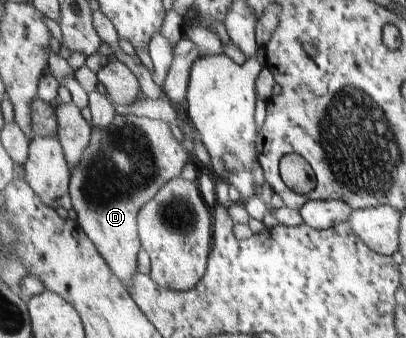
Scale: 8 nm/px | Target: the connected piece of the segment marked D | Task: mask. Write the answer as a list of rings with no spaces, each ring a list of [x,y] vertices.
[[[118,114],[107,128],[95,127],[92,130],[90,144],[83,153],[82,161],[72,170],[69,195],[77,220],[127,288],[132,288],[134,274],[139,272],[138,254],[142,242],[138,233],[138,212],[172,178],[181,176],[189,156],[191,154],[185,150],[177,130],[165,120]]]

